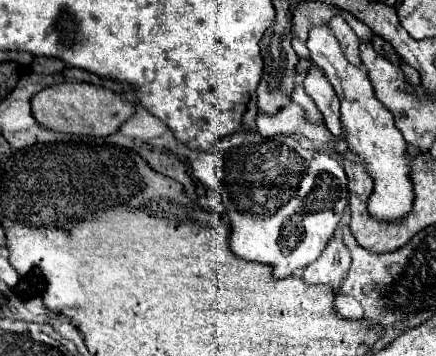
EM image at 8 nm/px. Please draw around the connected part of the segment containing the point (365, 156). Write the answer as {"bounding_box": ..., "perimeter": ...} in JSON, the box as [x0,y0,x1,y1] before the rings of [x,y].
{"bounding_box":[307,26,415,222],"perimeter":[[[329,26],[311,28],[307,48],[311,52],[311,60],[323,68],[325,76],[337,92],[337,98],[341,100],[343,140],[347,142],[349,150],[357,154],[359,160],[367,166],[367,174],[375,178],[375,188],[367,202],[369,214],[379,222],[395,222],[403,218],[403,214],[407,214],[407,210],[413,206],[415,192],[411,190],[411,166],[407,166],[407,142],[395,128],[393,114],[375,98],[367,72],[361,66],[353,66],[345,60]]]}

